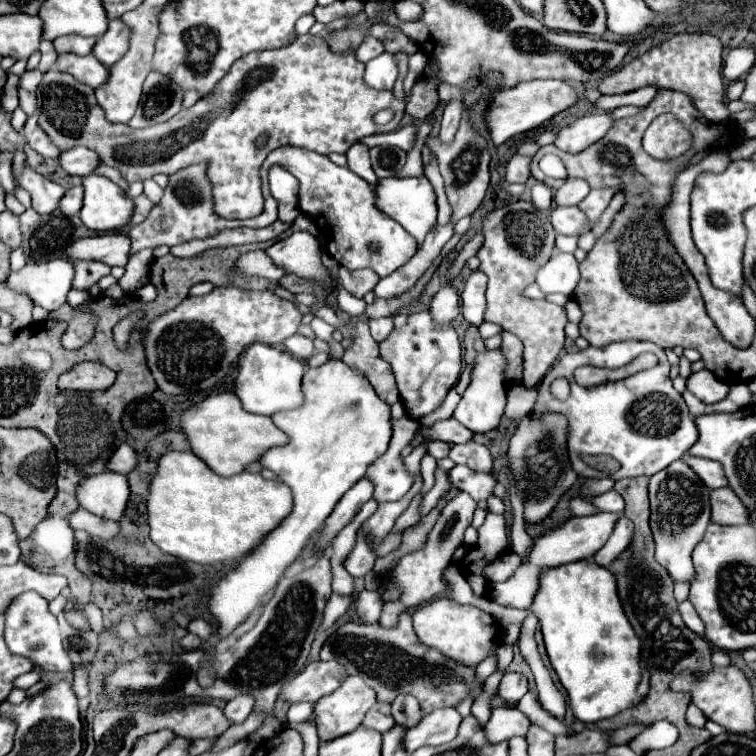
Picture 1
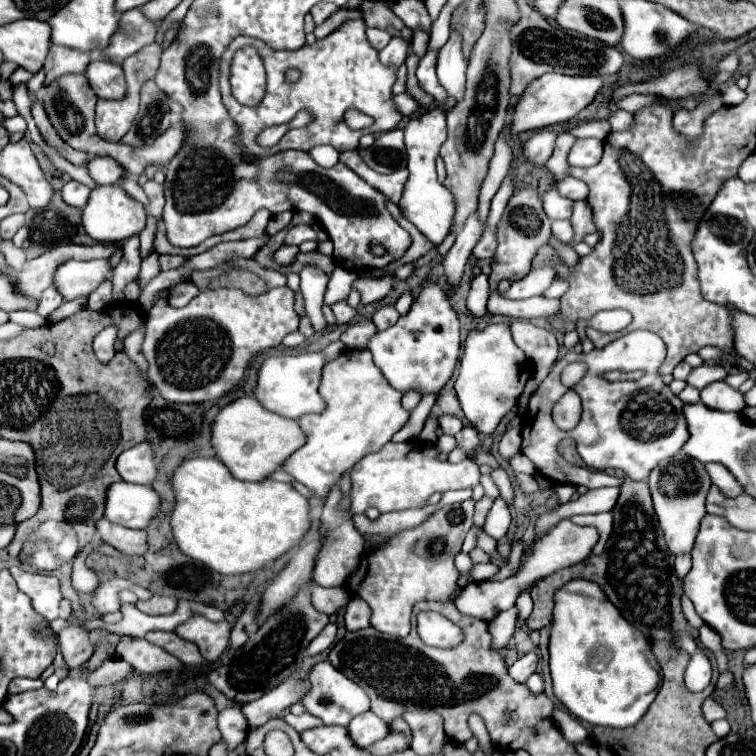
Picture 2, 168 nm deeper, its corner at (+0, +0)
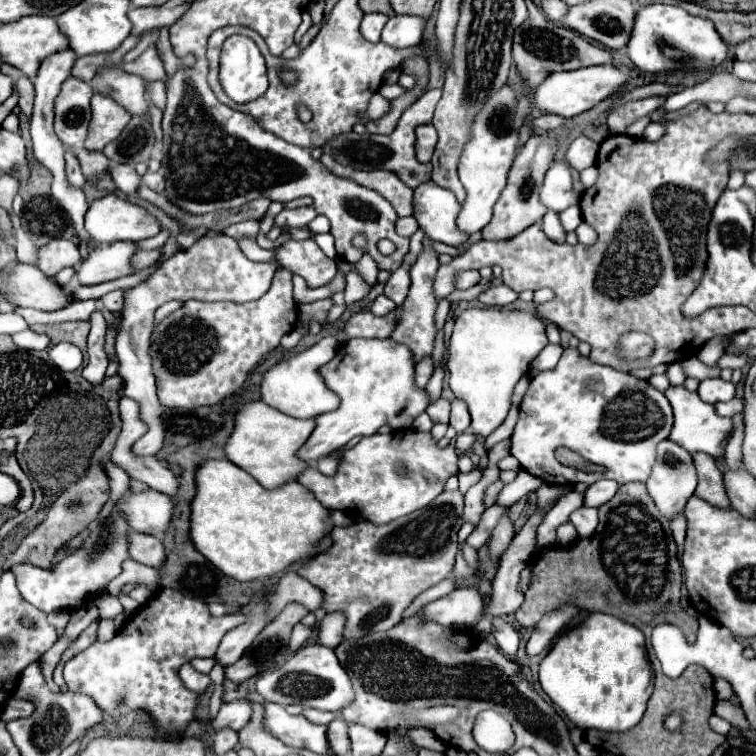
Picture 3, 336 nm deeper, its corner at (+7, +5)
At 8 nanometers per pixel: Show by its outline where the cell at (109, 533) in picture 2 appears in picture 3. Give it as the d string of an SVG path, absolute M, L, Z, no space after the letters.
M130 531L128 549L130 549L130 557L134 561L144 563L148 567L156 567L158 569L166 561L164 543L158 537L154 537L154 535L144 535L144 533Z

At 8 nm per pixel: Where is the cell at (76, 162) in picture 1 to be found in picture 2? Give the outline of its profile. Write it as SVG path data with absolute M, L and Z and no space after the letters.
M93 156L89 164L85 164L85 168L89 170L89 176L97 184L119 184L119 180L125 174L125 170L113 158L105 158L105 156L103 158Z

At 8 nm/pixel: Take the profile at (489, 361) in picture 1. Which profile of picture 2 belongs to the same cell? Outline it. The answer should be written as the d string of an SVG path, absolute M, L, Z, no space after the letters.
M491 324L483 330L469 332L459 364L459 378L455 382L461 410L469 424L481 432L491 434L499 420L513 408L531 378L531 362L525 352L513 342L507 324Z

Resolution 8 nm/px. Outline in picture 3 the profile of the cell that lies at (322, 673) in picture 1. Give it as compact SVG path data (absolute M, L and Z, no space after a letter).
M246 699L222 703L216 719L212 721L212 729L214 729L214 733L218 733L220 729L240 731L250 721L250 717L252 717L252 711L250 711L250 703L246 703Z

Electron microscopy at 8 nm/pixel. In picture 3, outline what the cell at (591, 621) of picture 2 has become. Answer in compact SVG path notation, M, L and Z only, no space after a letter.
M592 613L580 627L562 635L544 657L540 673L544 693L582 731L628 731L642 719L654 689L654 669L642 631L604 613Z

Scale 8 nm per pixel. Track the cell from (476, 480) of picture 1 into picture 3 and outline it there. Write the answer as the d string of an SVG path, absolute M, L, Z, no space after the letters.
M406 429L390 435L362 437L358 445L346 449L334 475L326 477L316 467L308 467L298 477L298 483L310 489L328 509L358 511L366 521L390 523L434 501L442 493L448 477L458 473L456 463L458 455L452 445L442 449L430 433Z

